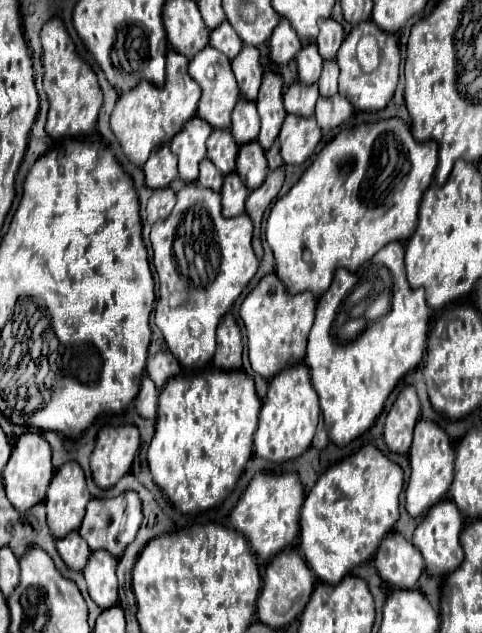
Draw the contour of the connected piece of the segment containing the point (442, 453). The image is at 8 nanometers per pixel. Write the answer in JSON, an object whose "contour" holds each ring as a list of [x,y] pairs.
{"contour":[[[420,418],[416,428],[414,428],[414,442],[410,448],[410,482],[406,490],[406,510],[410,516],[420,516],[426,514],[426,510],[434,504],[440,502],[450,488],[452,476],[454,476],[454,446],[446,430],[442,430],[436,422]]]}

